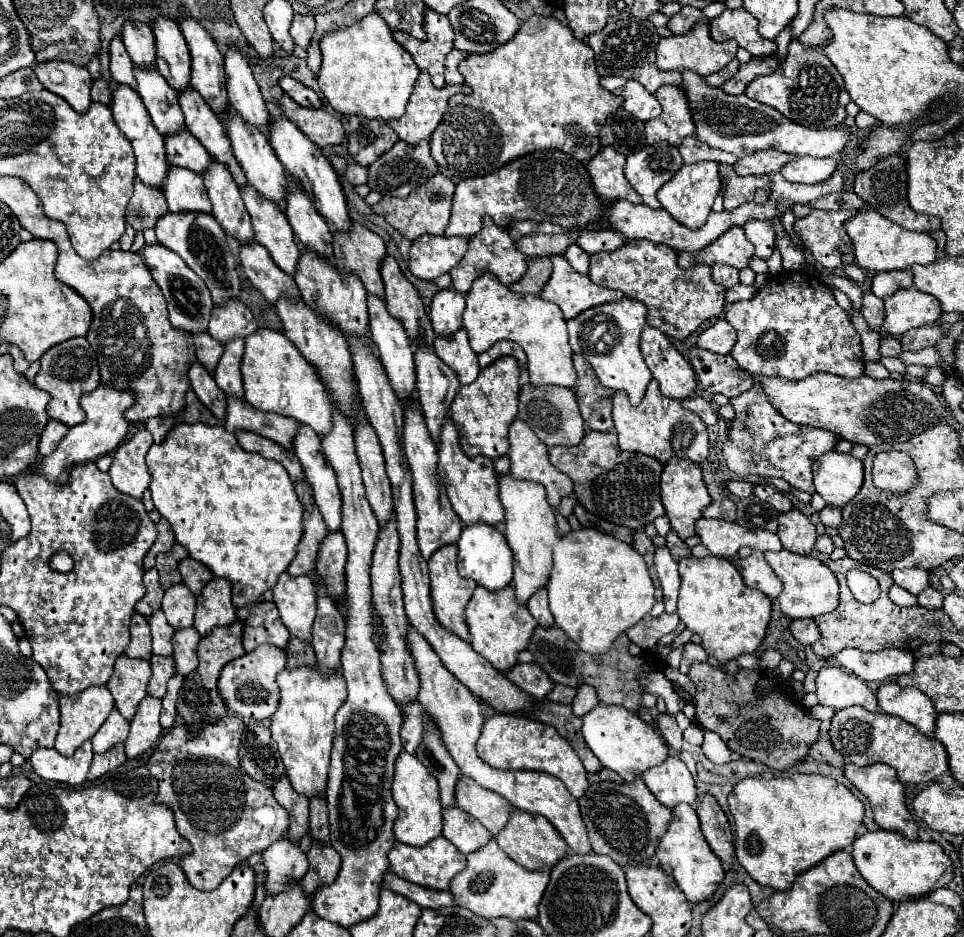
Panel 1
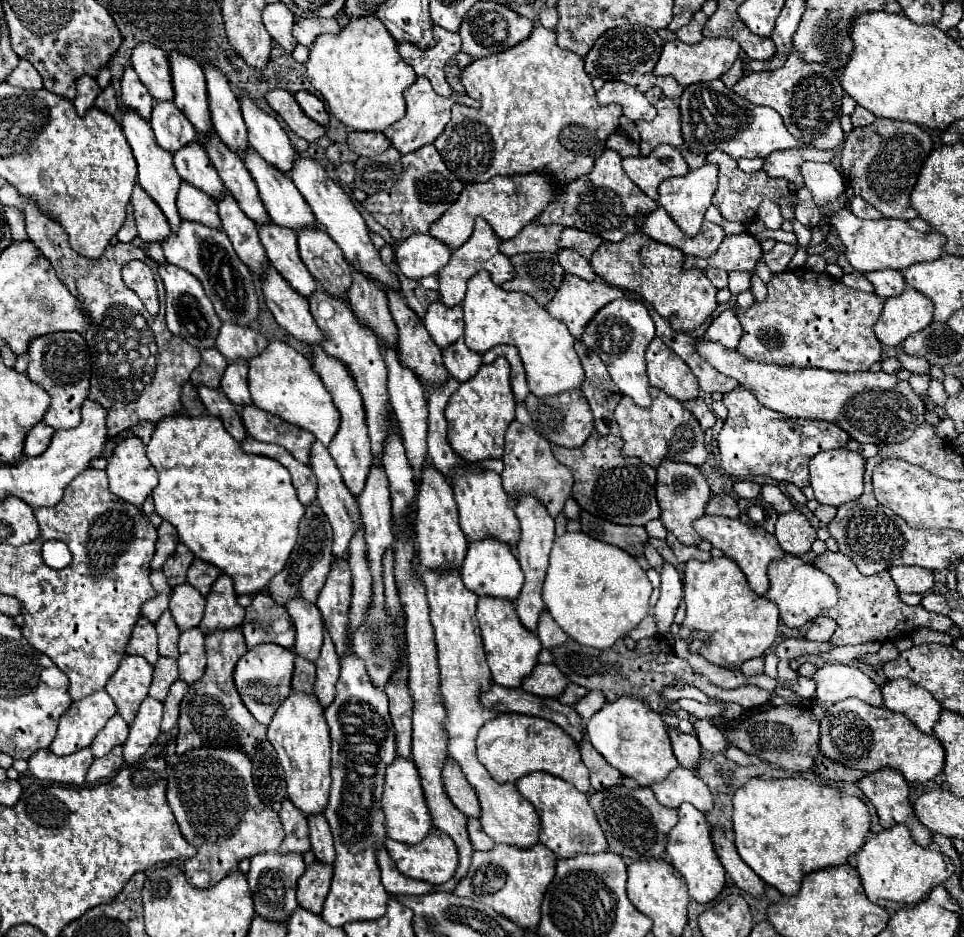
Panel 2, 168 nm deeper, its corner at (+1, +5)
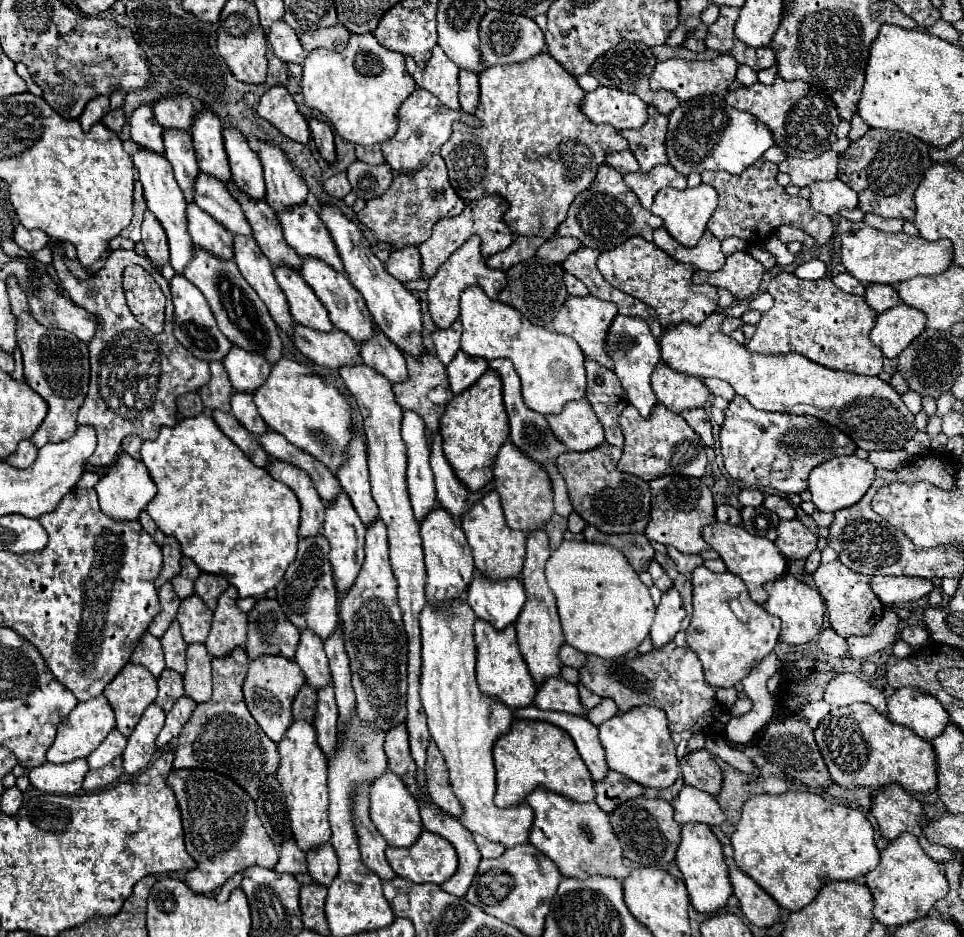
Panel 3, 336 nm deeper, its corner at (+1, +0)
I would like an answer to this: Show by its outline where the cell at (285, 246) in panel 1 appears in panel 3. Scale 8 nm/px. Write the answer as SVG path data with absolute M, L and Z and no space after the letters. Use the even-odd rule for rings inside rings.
M279 266L275 268L273 274L281 290L287 296L291 316L295 322L307 328L313 328L313 330L321 330L321 332L333 330L333 322L329 320L325 306L321 304L321 300L315 296L315 292L305 284L305 280L297 272L293 272L287 266Z

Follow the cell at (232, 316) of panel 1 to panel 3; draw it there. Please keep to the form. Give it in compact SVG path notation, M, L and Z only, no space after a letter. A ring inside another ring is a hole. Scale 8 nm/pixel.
M233 346L229 354L223 358L223 364L229 372L231 384L237 392L253 394L271 372L271 364L261 354L251 354L243 348Z

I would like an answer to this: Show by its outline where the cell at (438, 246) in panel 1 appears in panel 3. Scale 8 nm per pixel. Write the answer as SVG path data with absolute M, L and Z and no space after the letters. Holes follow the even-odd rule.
M407 246L407 248L401 248L401 250L393 250L389 254L389 260L383 262L383 266L399 282L419 280L423 276L421 274L419 250L415 246Z

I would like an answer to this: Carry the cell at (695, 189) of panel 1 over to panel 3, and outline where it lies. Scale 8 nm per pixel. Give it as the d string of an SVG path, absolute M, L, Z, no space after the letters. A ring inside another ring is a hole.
M699 184L697 188L663 188L657 192L651 212L663 220L665 230L683 246L695 246L707 228L707 220L711 218L713 210L717 208L717 192L709 184Z

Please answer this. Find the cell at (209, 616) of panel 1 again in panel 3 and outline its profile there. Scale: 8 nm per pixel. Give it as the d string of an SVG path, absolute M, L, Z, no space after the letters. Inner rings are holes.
M229 586L221 596L213 614L213 626L205 642L207 650L215 658L229 656L235 648L247 640L247 614L237 606L237 588Z

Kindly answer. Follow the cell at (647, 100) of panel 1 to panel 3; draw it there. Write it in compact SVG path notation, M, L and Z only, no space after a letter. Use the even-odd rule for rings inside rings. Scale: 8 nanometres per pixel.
M599 86L581 100L581 112L595 124L609 124L617 130L641 128L647 122L647 104L629 92Z

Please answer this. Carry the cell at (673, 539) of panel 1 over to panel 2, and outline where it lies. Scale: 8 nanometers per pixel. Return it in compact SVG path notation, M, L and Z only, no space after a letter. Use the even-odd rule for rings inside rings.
M667 533L665 541L667 541L667 545L673 549L675 557L677 557L681 563L687 563L687 561L691 561L691 559L697 559L697 561L707 561L707 559L711 559L711 553L701 551L701 549L697 549L697 547L687 547L687 545L679 543L671 533Z

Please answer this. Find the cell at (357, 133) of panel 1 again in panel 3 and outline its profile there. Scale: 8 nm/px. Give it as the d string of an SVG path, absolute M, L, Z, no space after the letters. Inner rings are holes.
M373 144L373 146L357 146L355 150L357 150L357 160L361 160L361 162L373 164L373 166L385 164L385 158L381 154L381 146L379 144Z

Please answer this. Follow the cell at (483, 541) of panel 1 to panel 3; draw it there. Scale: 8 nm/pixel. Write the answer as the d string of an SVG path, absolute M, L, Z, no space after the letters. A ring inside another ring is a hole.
M481 574L477 576L479 578L475 578L467 590L467 604L473 608L475 616L489 622L495 630L515 624L525 604L525 588L521 580L491 582Z

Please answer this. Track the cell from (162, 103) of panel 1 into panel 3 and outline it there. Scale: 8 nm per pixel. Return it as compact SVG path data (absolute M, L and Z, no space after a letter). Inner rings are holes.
M165 130L163 140L165 140L165 158L171 162L175 170L175 178L183 190L185 202L193 202L193 186L199 176L193 140L187 132L179 132L179 130L171 130L171 132Z

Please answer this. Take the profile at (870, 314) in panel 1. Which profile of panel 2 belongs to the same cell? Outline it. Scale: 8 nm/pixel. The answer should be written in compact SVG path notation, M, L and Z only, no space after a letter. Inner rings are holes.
M847 273L847 275L843 275L841 281L843 281L847 287L857 289L857 291L865 291L865 293L873 293L873 289L875 289L875 287L871 287L871 283L865 279L863 273Z

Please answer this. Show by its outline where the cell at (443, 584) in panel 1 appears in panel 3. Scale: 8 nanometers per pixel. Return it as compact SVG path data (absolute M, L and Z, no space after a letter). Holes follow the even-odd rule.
M455 600L447 604L441 612L435 606L425 606L421 612L421 702L429 718L429 732L431 738L437 742L447 770L449 770L449 784L453 794L463 806L463 816L459 822L469 830L483 834L491 842L499 842L505 848L527 844L529 830L533 824L533 810L529 804L519 804L511 808L497 808L493 804L495 796L495 768L493 768L493 746L501 734L507 734L511 728L513 712L499 702L489 700L475 682L475 642L473 642L473 622L475 614L471 612L465 600Z

